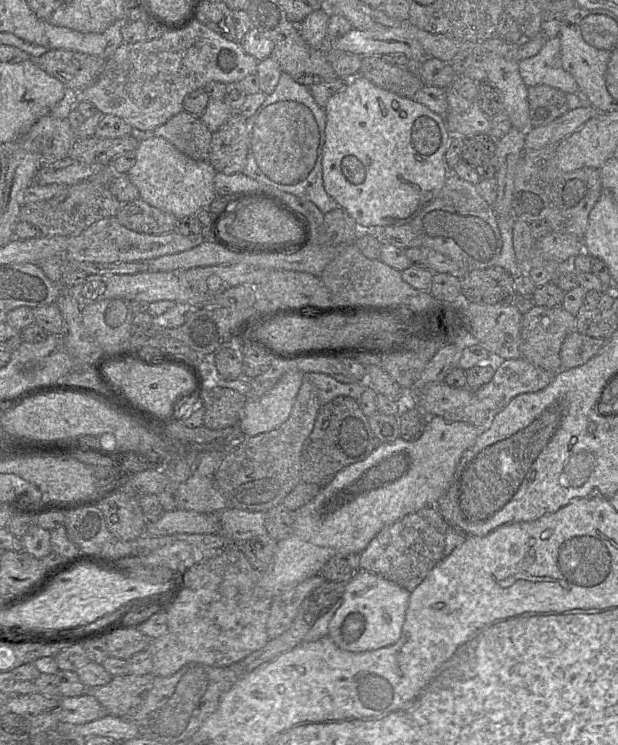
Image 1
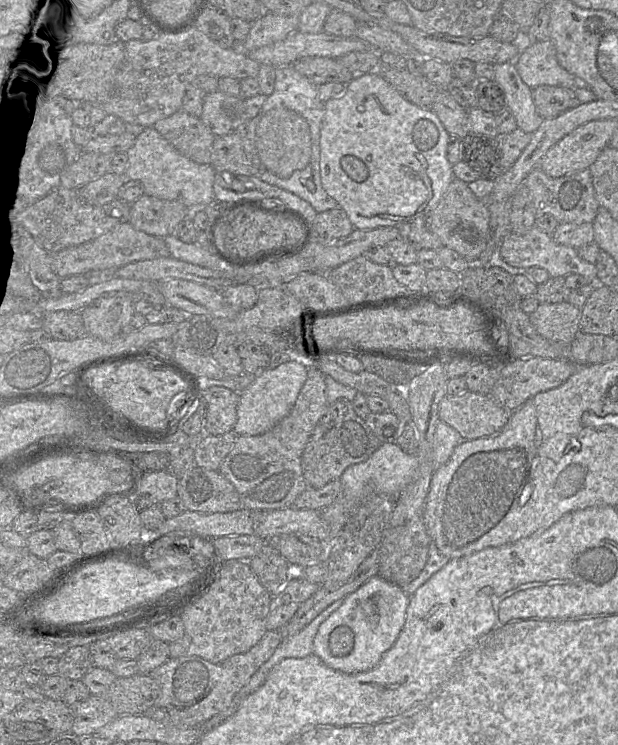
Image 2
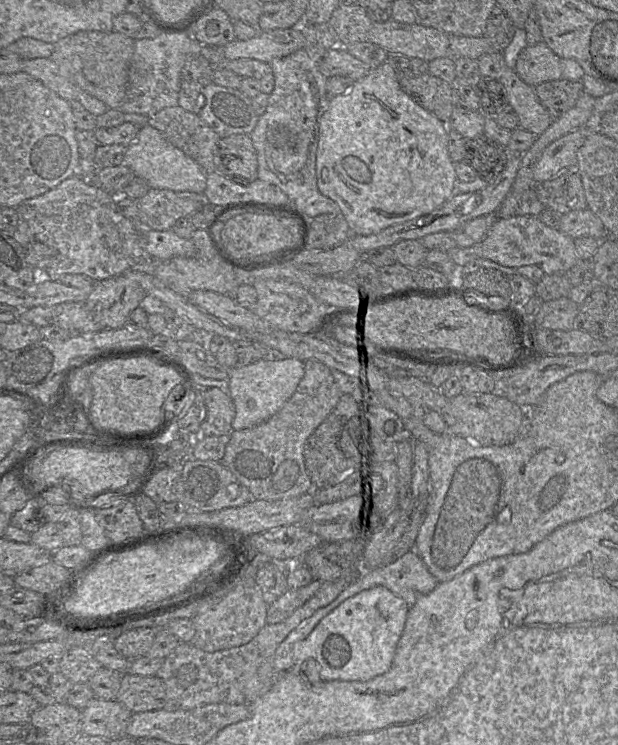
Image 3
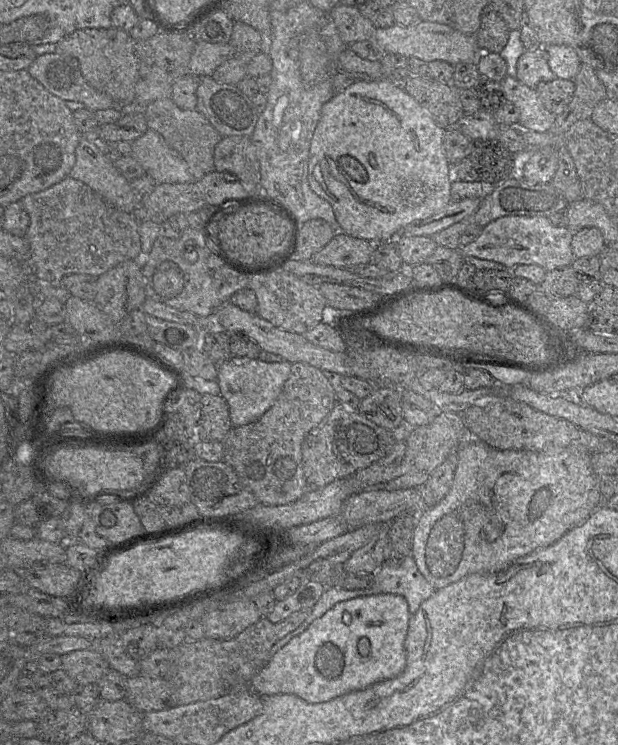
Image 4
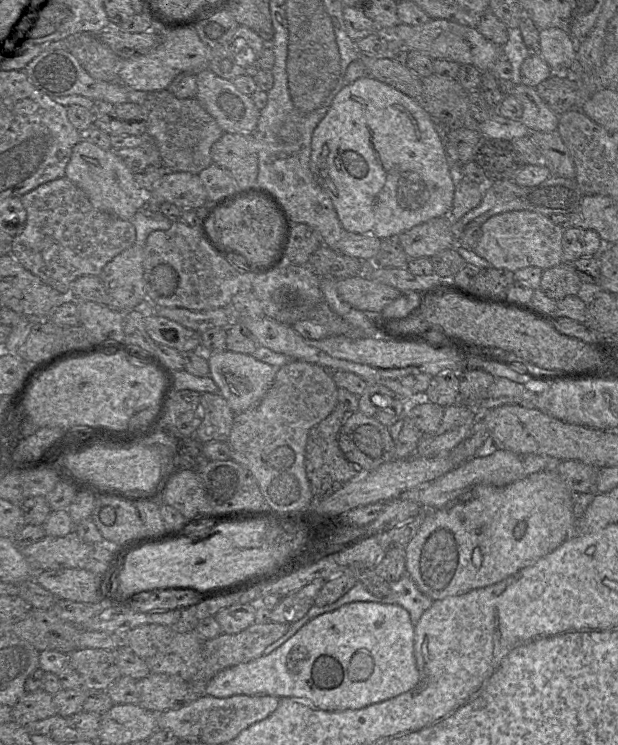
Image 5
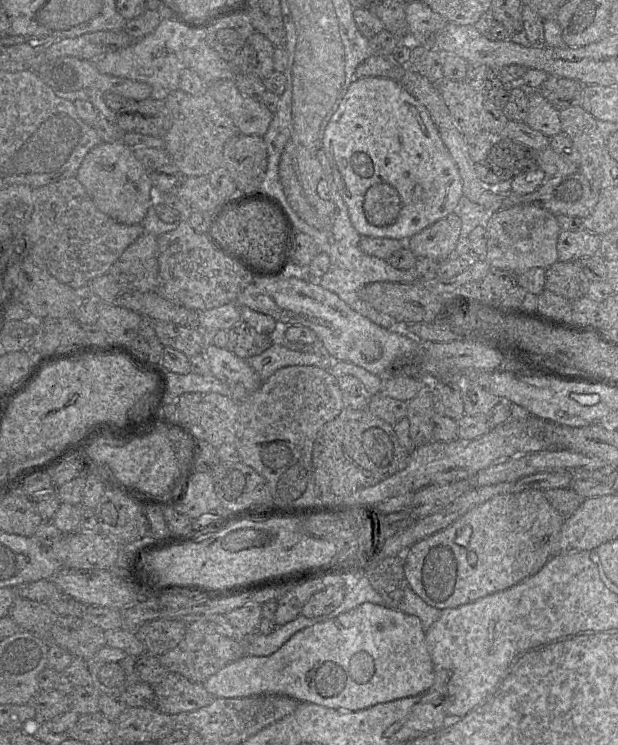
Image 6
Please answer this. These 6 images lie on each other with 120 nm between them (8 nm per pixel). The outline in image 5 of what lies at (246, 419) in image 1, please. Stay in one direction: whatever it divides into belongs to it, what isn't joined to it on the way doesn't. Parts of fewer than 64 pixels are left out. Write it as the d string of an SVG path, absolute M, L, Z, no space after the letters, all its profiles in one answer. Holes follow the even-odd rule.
M229 350L206 354L210 377L219 388L219 394L226 399L235 414L240 414L256 404L265 396L280 367L272 366L255 359L252 355Z

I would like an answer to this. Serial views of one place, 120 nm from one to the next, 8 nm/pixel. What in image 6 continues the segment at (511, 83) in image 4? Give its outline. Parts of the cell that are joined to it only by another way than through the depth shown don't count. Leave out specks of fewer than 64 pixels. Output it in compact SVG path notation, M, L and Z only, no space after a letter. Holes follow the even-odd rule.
M539 90L528 94L528 114L524 122L548 138L561 133L559 110L553 107Z

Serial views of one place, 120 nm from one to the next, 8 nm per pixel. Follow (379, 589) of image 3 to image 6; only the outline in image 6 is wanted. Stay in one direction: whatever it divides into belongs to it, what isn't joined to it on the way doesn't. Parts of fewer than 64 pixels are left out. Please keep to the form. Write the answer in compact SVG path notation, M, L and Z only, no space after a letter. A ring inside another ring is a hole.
M364 602L338 616L296 632L269 656L243 657L209 676L203 685L215 698L286 695L336 711L359 711L379 703L417 696L434 683L434 668L420 619L399 609Z

